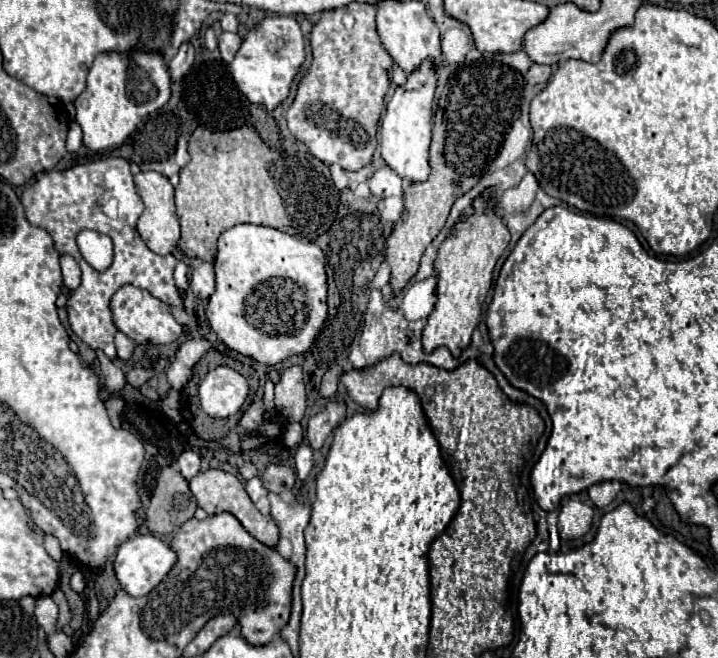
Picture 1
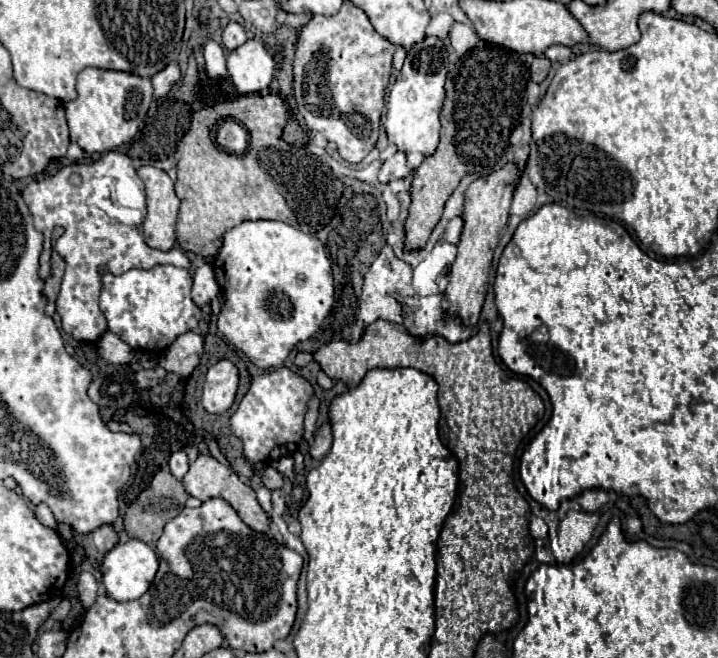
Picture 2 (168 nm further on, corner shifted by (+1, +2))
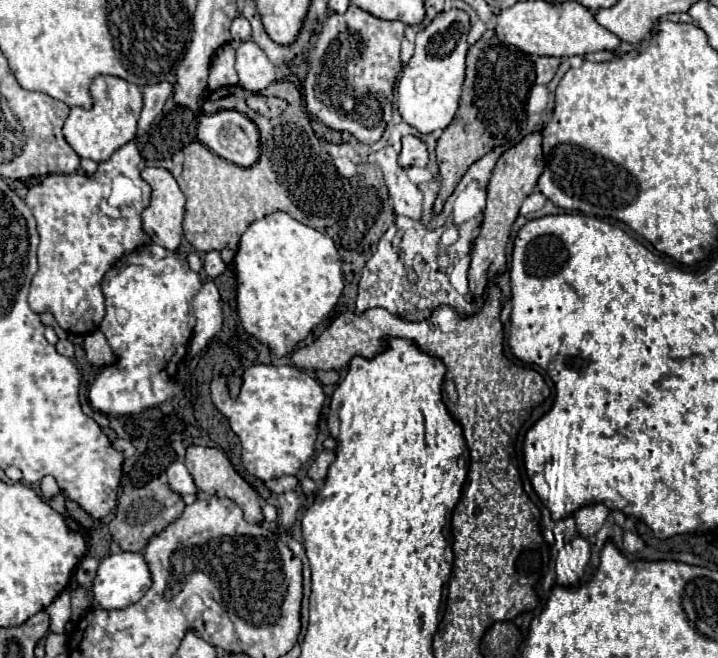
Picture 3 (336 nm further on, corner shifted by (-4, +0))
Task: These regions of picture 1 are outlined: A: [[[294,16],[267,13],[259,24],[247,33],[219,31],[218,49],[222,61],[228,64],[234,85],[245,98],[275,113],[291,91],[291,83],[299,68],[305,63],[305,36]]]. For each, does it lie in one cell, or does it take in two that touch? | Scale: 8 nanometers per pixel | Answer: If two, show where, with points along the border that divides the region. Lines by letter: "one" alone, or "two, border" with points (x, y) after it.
A: two, border (243, 35), (238, 49), (228, 64)

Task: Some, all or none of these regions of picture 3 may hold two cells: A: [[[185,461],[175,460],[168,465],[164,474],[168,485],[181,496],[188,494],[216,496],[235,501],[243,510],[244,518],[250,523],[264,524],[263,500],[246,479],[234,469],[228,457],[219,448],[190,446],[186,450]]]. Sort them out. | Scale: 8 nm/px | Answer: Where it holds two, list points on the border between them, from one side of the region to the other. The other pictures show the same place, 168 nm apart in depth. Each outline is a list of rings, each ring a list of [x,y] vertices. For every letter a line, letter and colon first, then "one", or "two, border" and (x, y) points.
A: two, border (184, 461), (184, 465), (200, 494)

